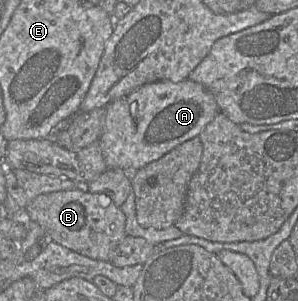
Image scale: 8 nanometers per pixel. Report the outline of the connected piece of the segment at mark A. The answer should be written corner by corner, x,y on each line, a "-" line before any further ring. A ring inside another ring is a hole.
185,79
181,82
157,81
143,85
128,95
106,106
105,121
99,138
102,154
108,170
133,173
152,163
179,146
198,136
220,112
211,92
201,84

